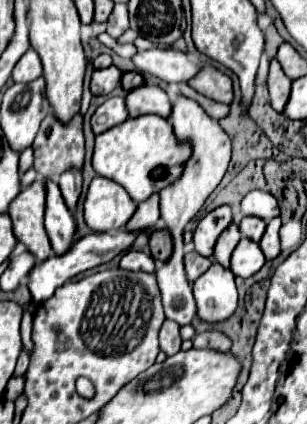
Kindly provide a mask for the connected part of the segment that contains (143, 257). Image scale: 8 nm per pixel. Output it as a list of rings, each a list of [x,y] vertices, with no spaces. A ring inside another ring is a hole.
[[[128,251],[122,261],[120,261],[120,267],[122,269],[128,269],[128,271],[146,271],[146,273],[154,273],[156,267],[154,267],[154,259],[142,251]]]

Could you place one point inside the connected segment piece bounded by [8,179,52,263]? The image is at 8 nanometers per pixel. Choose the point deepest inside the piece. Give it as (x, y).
(26, 211)

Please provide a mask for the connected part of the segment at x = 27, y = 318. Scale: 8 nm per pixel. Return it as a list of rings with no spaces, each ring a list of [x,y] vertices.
[[[30,303],[24,305],[24,315],[22,315],[22,325],[20,325],[20,335],[22,335],[22,343],[26,347],[28,353],[32,353],[32,341],[30,341],[30,333],[32,333],[32,315],[30,315]]]

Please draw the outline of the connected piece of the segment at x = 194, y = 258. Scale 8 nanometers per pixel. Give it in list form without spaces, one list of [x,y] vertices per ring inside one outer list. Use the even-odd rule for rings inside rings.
[[[196,251],[192,253],[186,253],[184,255],[184,267],[186,267],[186,277],[188,277],[188,283],[194,283],[208,267],[212,265],[212,261],[208,257],[202,257],[198,255]]]

